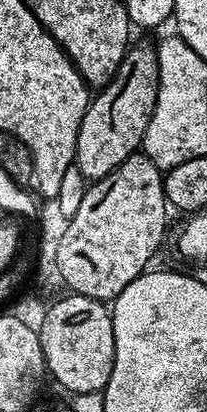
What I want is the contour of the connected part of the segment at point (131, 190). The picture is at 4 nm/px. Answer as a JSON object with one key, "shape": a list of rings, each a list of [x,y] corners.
{"shape":[[[136,152],[109,176],[86,187],[81,206],[70,218],[57,252],[62,285],[70,293],[110,303],[152,265],[151,257],[167,234],[169,203],[163,191],[164,177],[164,171],[151,158]]]}

